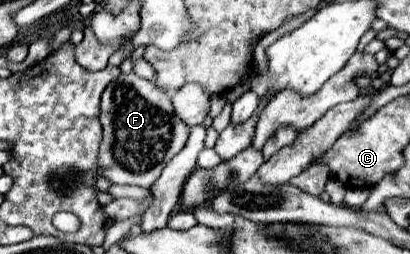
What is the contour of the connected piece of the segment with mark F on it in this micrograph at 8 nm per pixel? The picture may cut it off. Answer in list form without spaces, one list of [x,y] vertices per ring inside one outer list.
[[[120,73],[102,93],[100,99],[100,123],[104,129],[104,139],[100,143],[100,175],[116,185],[140,185],[150,187],[166,167],[166,163],[182,151],[184,147],[184,121],[176,115],[170,95],[156,87],[154,81],[142,79],[136,73]]]

